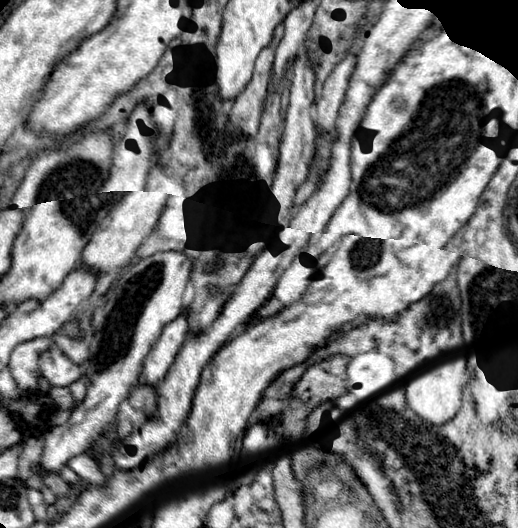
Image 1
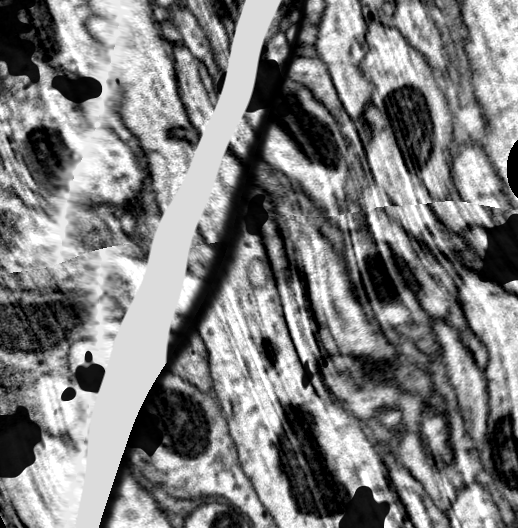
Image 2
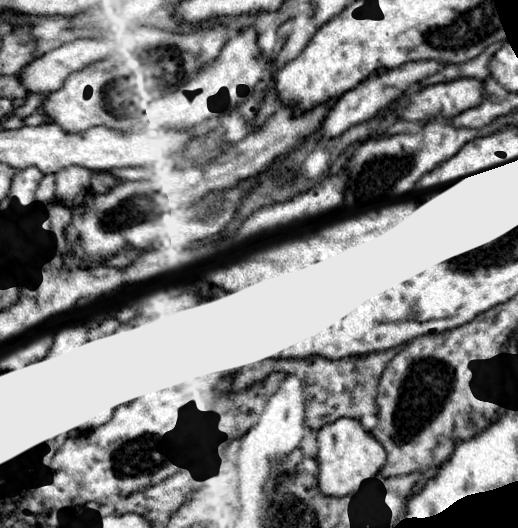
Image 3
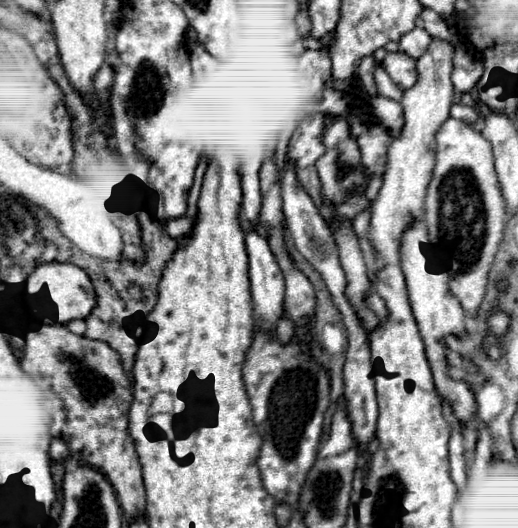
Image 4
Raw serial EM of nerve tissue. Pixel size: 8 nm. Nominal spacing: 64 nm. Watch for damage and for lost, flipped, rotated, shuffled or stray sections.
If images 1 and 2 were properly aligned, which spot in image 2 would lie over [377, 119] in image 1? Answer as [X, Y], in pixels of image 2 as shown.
[352, 446]

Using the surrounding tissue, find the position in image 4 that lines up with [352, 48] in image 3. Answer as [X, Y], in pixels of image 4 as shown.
[406, 415]

